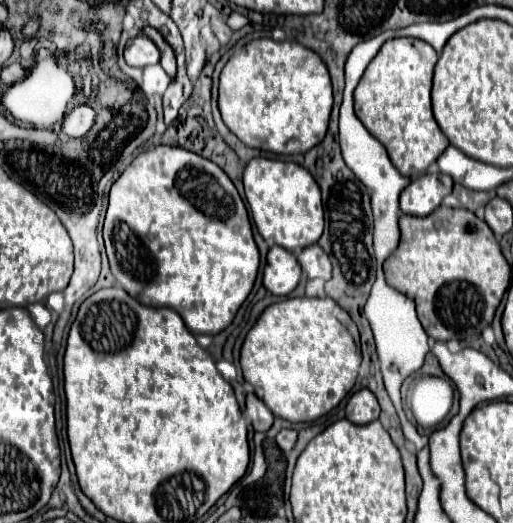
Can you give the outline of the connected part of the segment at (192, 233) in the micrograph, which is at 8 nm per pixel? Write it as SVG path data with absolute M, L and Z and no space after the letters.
M159 145L141 151L113 183L103 225L109 267L117 283L149 307L175 309L191 333L221 333L253 289L259 251L253 241L247 209L225 171L213 161L181 147Z

